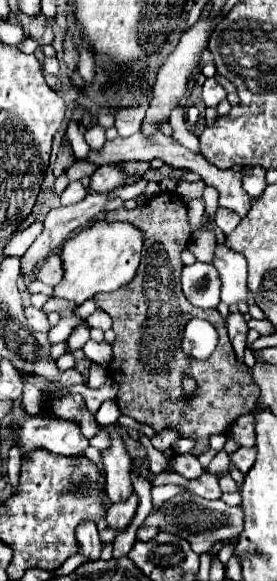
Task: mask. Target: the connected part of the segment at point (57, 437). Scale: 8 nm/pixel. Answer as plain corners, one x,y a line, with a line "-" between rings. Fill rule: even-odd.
28,416
20,424
20,436
16,440
22,448
22,454
28,454
34,448
46,448
54,454
78,456
90,446
76,422
48,416

